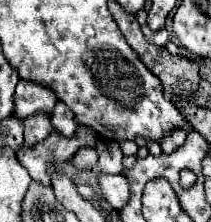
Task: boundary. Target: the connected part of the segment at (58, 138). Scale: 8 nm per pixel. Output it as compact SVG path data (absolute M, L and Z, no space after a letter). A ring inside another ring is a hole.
M77 126L75 134L69 138L53 130L39 146L35 148L21 146L17 150L17 160L27 168L33 180L39 180L41 184L47 186L51 184L51 178L45 172L49 166L69 160L83 146L95 146L95 144L97 144L97 134L87 126Z

